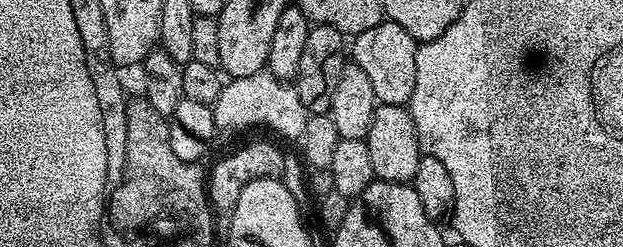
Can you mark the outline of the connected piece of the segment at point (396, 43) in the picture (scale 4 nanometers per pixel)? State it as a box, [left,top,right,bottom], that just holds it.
[350,18,418,105]

